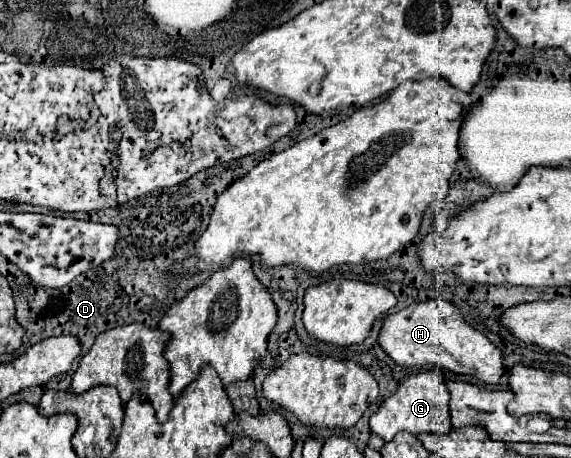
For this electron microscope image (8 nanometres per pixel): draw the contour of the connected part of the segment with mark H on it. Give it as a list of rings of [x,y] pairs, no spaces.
[[[441,297],[411,303],[409,307],[387,315],[381,321],[379,343],[387,355],[403,367],[441,367],[487,385],[497,385],[503,375],[501,351],[483,333],[465,323],[457,305]]]

